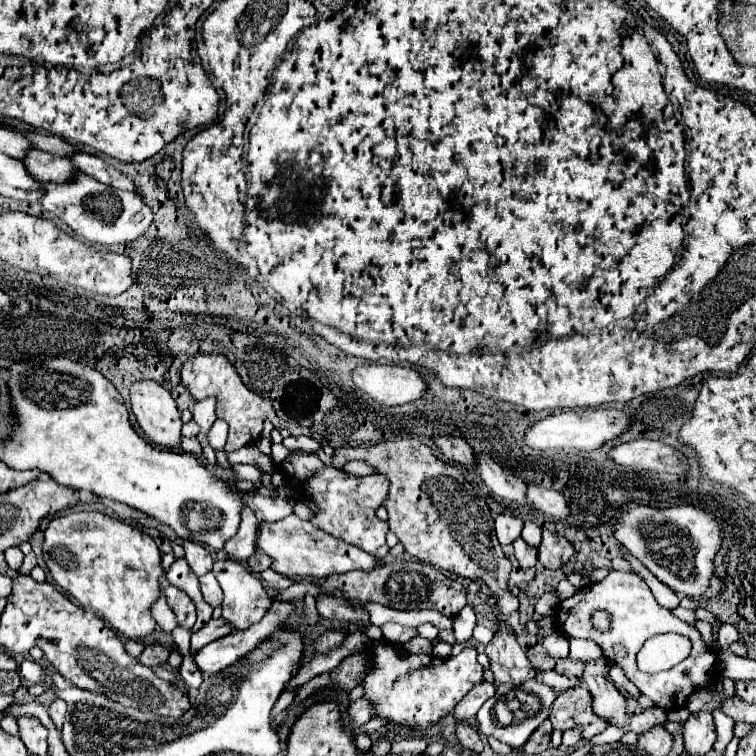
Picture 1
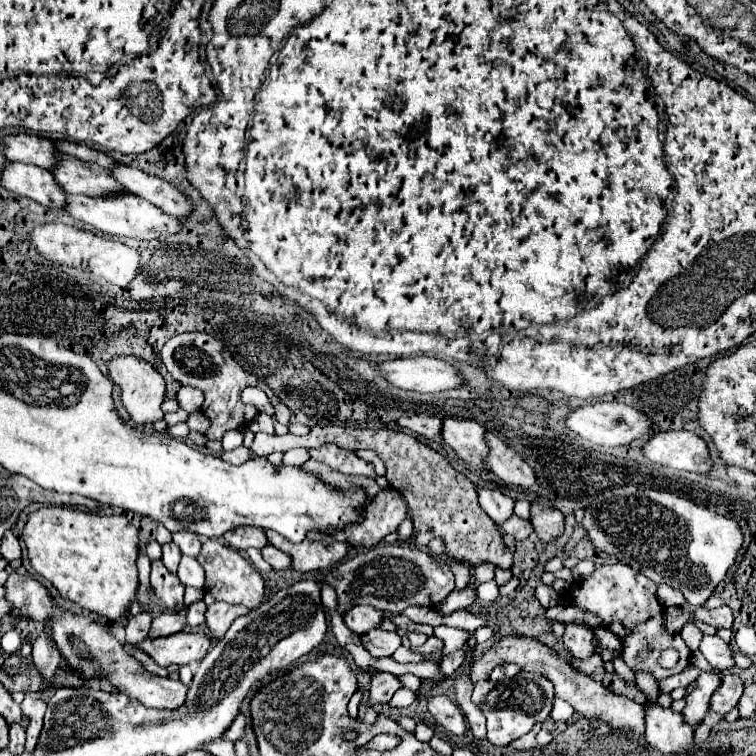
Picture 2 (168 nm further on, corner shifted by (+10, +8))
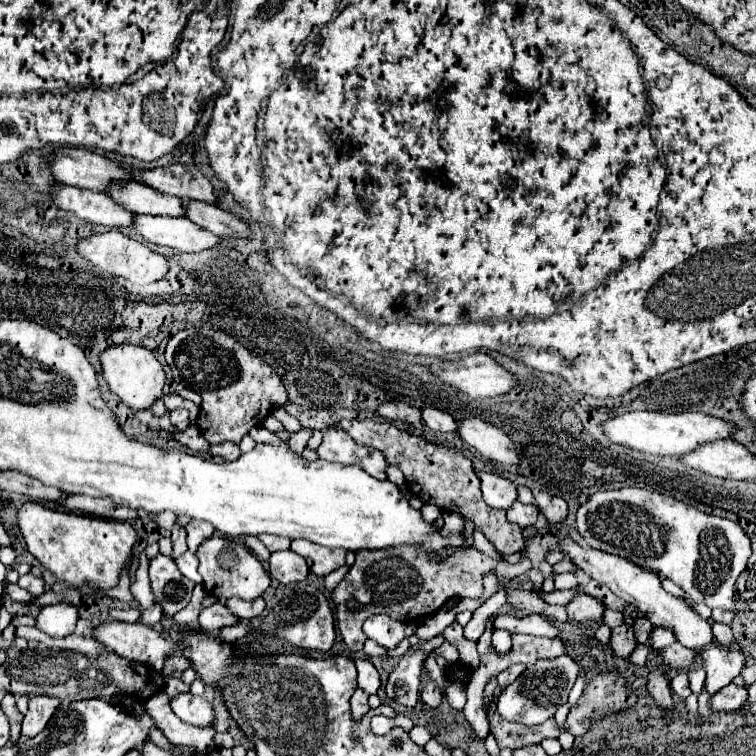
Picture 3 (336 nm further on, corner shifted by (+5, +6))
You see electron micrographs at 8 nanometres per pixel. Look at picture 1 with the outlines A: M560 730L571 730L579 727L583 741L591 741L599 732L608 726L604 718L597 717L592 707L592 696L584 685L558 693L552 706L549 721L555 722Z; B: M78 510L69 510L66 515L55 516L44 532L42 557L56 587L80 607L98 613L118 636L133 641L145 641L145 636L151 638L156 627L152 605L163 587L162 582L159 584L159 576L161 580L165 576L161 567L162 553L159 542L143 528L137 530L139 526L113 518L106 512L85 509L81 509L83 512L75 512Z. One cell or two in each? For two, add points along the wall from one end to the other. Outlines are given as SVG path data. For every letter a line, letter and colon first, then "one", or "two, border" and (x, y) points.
A: one
B: one

